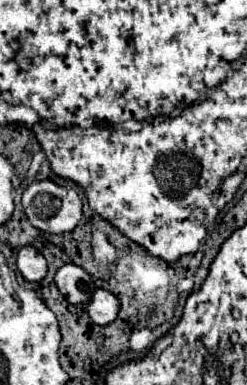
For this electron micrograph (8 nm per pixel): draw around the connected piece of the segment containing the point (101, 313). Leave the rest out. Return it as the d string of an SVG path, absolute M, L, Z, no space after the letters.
M95 289L95 295L91 295L91 303L87 303L85 309L97 325L109 325L117 317L119 301L113 293L103 291L103 289Z

